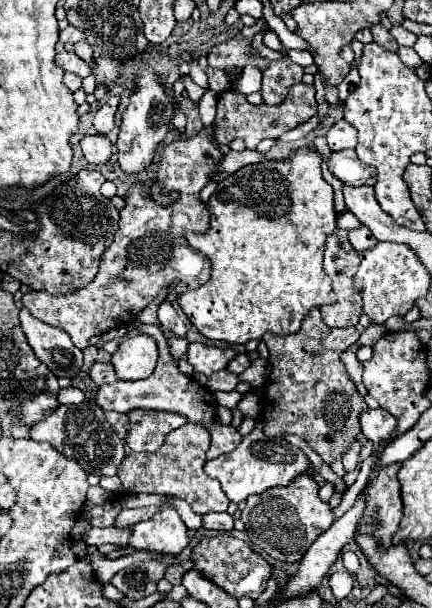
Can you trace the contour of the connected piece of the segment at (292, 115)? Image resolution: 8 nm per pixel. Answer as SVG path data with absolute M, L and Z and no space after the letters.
M298 83L294 87L290 87L286 99L280 105L250 105L246 101L246 95L242 95L240 91L234 89L226 89L220 93L218 97L218 113L214 119L214 135L218 139L218 143L222 145L230 145L236 137L244 139L248 149L256 149L256 145L262 139L276 139L282 133L310 121L310 117L316 115L316 99L314 99L314 85L306 85L306 83Z

